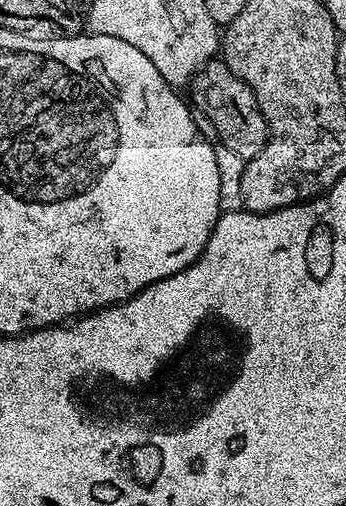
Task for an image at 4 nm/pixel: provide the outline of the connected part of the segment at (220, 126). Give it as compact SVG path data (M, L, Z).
M215 57L205 63L188 84L189 98L194 98L193 106L212 121L215 130L213 138L219 144L226 146L232 153L238 154L242 159L254 159L266 144L270 131L266 128L264 117L260 113L260 105L256 105L256 97L252 89L221 58Z

